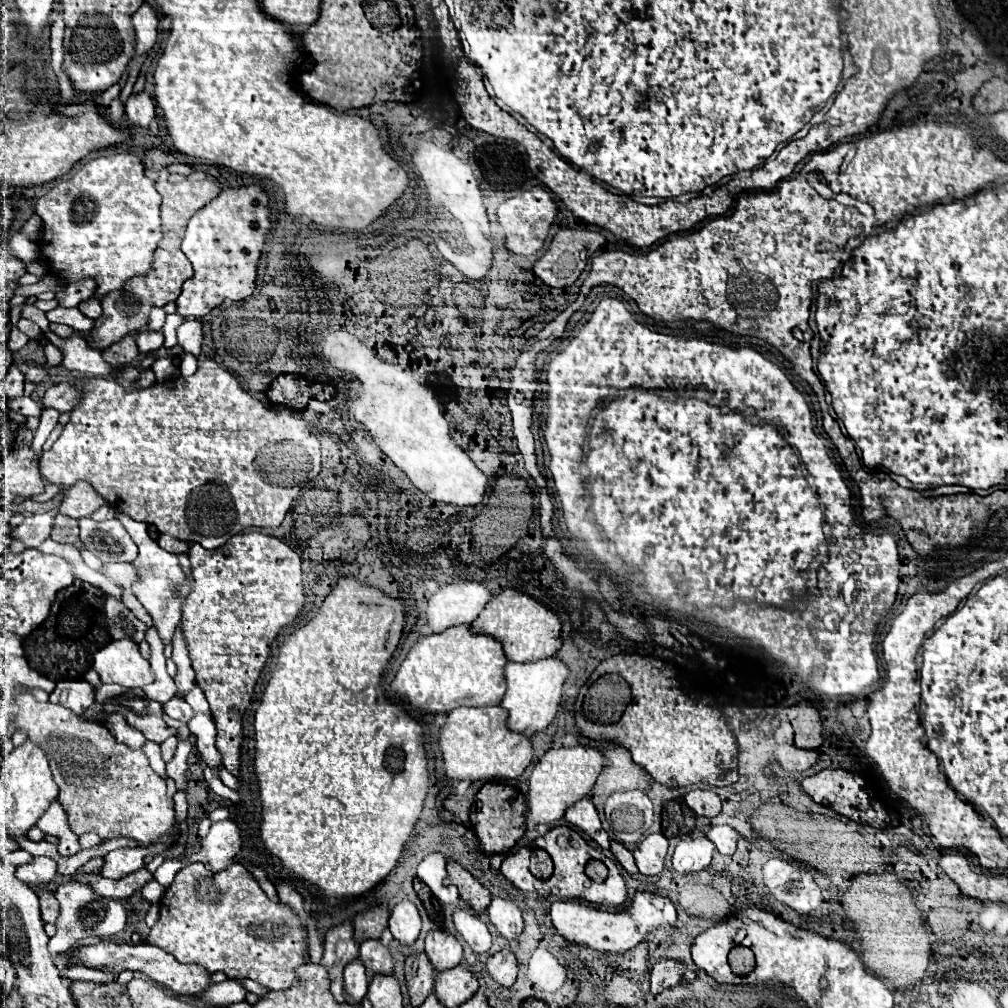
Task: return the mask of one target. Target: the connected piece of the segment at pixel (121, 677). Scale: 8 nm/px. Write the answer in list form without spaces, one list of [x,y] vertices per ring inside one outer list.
[[[114,640],[94,654],[94,670],[104,684],[120,684],[124,688],[142,688],[154,680],[148,660],[138,652],[138,644],[130,640]]]

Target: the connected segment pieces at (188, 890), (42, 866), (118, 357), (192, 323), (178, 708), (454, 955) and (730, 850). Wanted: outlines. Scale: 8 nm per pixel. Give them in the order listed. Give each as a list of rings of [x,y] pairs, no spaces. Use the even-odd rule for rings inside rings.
[[[238,862],[230,864],[230,876],[176,876],[166,888],[160,900],[160,918],[148,934],[148,944],[162,948],[182,964],[198,964],[208,972],[224,972],[228,978],[250,978],[266,988],[284,990],[296,982],[294,968],[304,964],[302,954],[306,930],[302,928],[300,942],[300,920],[286,906],[272,902],[252,874]]]
[[[36,856],[30,864],[16,868],[16,878],[26,884],[48,884],[54,880],[58,868],[56,860],[46,856]]]
[[[126,334],[120,342],[108,346],[102,350],[102,358],[112,366],[124,366],[138,358],[138,346],[134,340],[134,334]]]
[[[196,318],[186,320],[180,328],[178,328],[178,344],[182,346],[184,354],[200,354],[200,346],[202,346],[202,326]]]
[[[172,698],[172,700],[168,700],[166,704],[162,704],[162,710],[164,710],[168,716],[172,716],[172,718],[176,718],[176,720],[180,720],[180,722],[186,722],[186,720],[194,714],[192,708],[186,704],[184,698]]]
[[[436,930],[426,936],[426,956],[438,972],[450,970],[460,966],[462,946],[452,934]]]
[[[714,826],[706,836],[710,842],[714,842],[714,846],[720,854],[734,854],[738,834],[732,826]]]

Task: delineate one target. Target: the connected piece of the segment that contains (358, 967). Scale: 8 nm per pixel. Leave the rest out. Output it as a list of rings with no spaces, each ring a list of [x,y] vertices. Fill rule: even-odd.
[[[360,960],[350,962],[344,968],[344,992],[346,992],[346,996],[354,1004],[360,1004],[362,998],[366,996],[366,990],[368,990],[368,976],[366,976],[364,964]]]

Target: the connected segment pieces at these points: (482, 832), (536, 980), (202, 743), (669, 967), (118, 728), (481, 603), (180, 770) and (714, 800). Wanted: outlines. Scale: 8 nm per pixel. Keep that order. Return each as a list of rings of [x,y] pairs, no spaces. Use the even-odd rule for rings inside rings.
[[[496,782],[484,784],[480,788],[480,792],[476,794],[474,804],[470,808],[470,826],[474,828],[484,854],[492,856],[492,854],[508,852],[526,830],[524,796],[512,786],[504,786],[504,784],[496,784]]]
[[[538,948],[530,956],[526,976],[542,992],[554,992],[564,984],[566,970],[550,952]]]
[[[196,714],[188,720],[190,732],[196,736],[196,748],[206,760],[206,764],[216,772],[220,766],[220,752],[214,746],[214,736],[216,736],[216,726],[212,716],[208,714]]]
[[[660,960],[654,968],[652,968],[652,994],[660,994],[666,988],[674,988],[682,982],[682,970],[684,966],[676,960]]]
[[[108,714],[106,726],[108,726],[108,730],[112,732],[112,736],[114,736],[118,742],[126,744],[126,746],[142,748],[142,744],[146,742],[144,734],[138,732],[136,728],[132,728],[132,726],[128,726],[128,722],[122,718],[122,714]]]
[[[460,582],[442,586],[426,606],[426,624],[434,632],[444,632],[446,628],[472,624],[484,610],[492,594],[480,582]]]
[[[194,738],[186,740],[186,742],[178,742],[178,748],[176,748],[176,754],[172,756],[172,760],[166,764],[166,772],[170,778],[176,780],[176,786],[178,788],[186,788],[186,762],[188,762],[188,756],[192,752],[192,744],[194,744]]]
[[[690,790],[684,800],[700,816],[716,816],[722,808],[720,798],[712,790]]]

